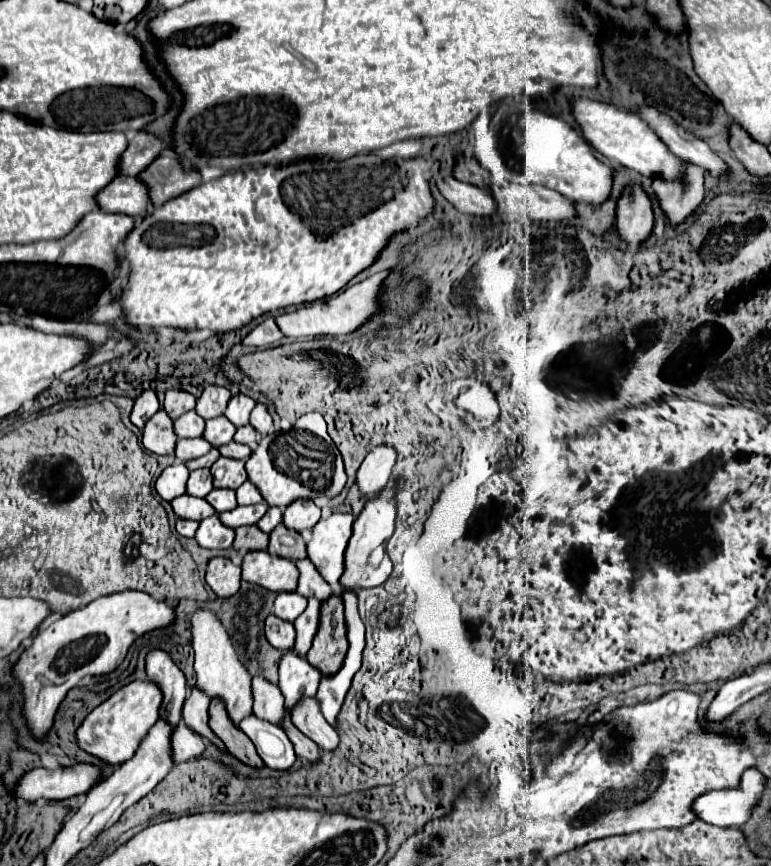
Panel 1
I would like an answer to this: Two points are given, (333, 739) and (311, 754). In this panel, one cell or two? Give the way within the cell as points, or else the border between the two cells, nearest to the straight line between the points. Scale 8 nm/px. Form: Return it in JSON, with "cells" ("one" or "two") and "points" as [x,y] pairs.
{"cells":"two","points":[[291,711],[293,724],[299,730],[302,730],[305,736],[311,738],[320,749]]}

